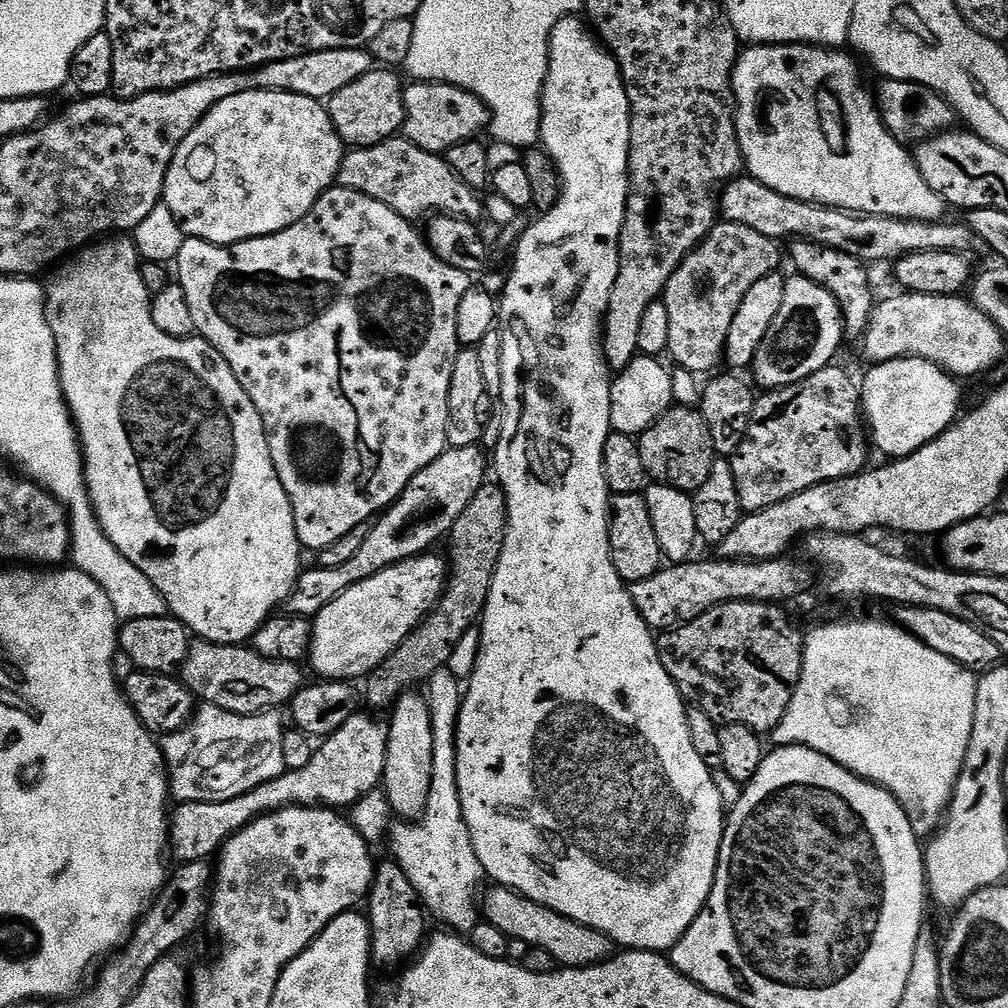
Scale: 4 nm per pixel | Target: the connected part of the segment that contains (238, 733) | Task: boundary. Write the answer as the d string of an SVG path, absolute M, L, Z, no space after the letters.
M201 703L193 712L192 719L185 728L171 732L162 740L164 765L168 767L168 790L171 799L182 804L226 802L230 798L238 798L238 794L246 794L246 790L254 790L254 786L262 786L262 782L270 782L278 778L286 770L282 756L286 725L280 721L280 715L279 711L273 710L247 716L234 714L230 710L222 710L213 704Z

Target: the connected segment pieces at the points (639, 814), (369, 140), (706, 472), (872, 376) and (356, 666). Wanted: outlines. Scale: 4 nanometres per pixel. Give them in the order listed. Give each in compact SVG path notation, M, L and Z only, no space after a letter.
M579 15L568 16L555 27L552 32L551 41L551 66L548 72L548 78L544 83L544 99L542 101L541 117L541 139L543 151L552 159L556 165L556 171L562 177L562 187L560 189L560 200L546 213L543 213L531 225L525 227L520 239L514 245L516 257L512 260L512 273L508 276L508 281L504 284L504 293L498 296L498 334L502 338L502 358L500 359L500 375L498 383L500 386L500 395L498 404L504 407L504 413L499 417L502 422L500 431L500 441L494 445L496 460L494 456L494 476L501 488L504 489L508 499L508 529L506 538L502 546L502 554L498 558L498 566L494 570L494 578L490 586L488 601L484 607L484 615L478 621L480 629L480 653L475 670L466 681L466 691L462 696L460 706L460 722L456 729L456 777L458 778L458 794L462 802L462 814L466 818L466 826L470 830L470 842L474 842L474 854L478 854L478 862L482 862L485 877L493 885L510 888L513 892L519 892L521 896L530 898L536 904L546 906L582 926L590 926L602 934L611 938L613 945L619 946L624 950L635 950L637 952L658 952L667 953L677 942L690 930L694 918L706 906L710 898L710 890L714 886L716 877L716 867L718 866L718 854L722 846L724 837L724 826L726 823L726 809L718 794L718 786L714 786L712 777L713 769L694 750L694 742L690 742L690 726L688 725L688 708L686 701L681 696L678 686L666 674L666 666L662 666L662 658L656 649L657 637L653 629L648 627L648 623L638 614L638 610L632 601L632 593L629 585L618 574L618 570L612 561L612 551L610 550L610 534L608 533L608 521L610 519L610 493L606 474L604 473L604 447L608 433L612 431L610 422L610 402L612 401L612 382L610 375L608 359L604 356L604 341L602 333L604 331L604 317L608 314L608 303L610 294L614 290L614 282L618 278L620 269L620 231L624 225L624 211L628 205L628 151L630 150L630 134L632 133L632 107L628 101L628 87L624 84L624 74L620 70L620 64L615 56L604 47L603 43L594 35L593 29L589 27L583 19L580 21Z
M383 66L362 74L346 90L338 90L327 102L328 113L349 149L369 148L393 139L404 126L404 90L395 71Z
M695 407L669 408L651 428L639 436L638 443L642 454L642 466L646 466L653 481L695 494L702 482L710 478L714 459L712 439L704 416Z
M907 356L901 360L877 364L869 369L864 376L864 384L862 380L862 416L870 429L870 440L875 451L877 448L878 451L885 452L888 458L914 454L931 440L938 439L961 415L960 388L956 385L959 383L929 360L924 360L921 356Z
M433 554L416 556L413 560L404 560L393 568L374 574L374 578L366 578L366 582L358 582L358 586L350 586L326 610L319 612L312 620L312 646L310 661L317 677L325 681L338 680L341 682L356 682L367 677L375 670L392 651L401 644L409 634L420 625L435 609L440 595L446 587L446 564Z

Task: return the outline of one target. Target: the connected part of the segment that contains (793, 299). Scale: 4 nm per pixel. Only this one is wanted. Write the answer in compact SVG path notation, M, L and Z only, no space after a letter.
M799 274L789 275L782 290L782 306L774 314L774 322L770 322L770 330L766 330L766 338L762 338L762 346L758 346L752 359L751 379L760 390L788 388L829 367L843 340L846 333L840 304L822 286Z

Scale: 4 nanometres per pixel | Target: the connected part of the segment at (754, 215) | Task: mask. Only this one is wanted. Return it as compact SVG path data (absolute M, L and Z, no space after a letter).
M741 174L723 185L718 196L718 212L727 223L745 224L750 226L750 230L758 230L758 234L766 234L766 238L771 240L818 242L865 262L895 262L901 256L915 252L957 252L960 255L974 256L987 251L982 238L978 238L962 222L948 224L943 221L899 220L893 216L866 216L862 212L846 212L843 208L827 208L824 204L807 204L805 200L778 194L770 190L770 186L747 174Z

